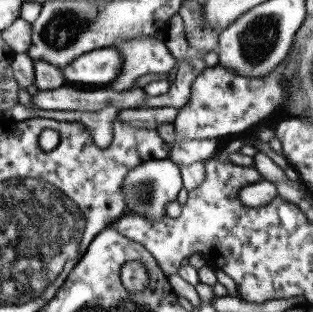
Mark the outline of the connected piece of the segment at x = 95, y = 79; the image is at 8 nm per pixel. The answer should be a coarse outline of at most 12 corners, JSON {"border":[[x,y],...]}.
{"border":[[103,47],[60,71],[66,83],[109,84],[123,65]]}

